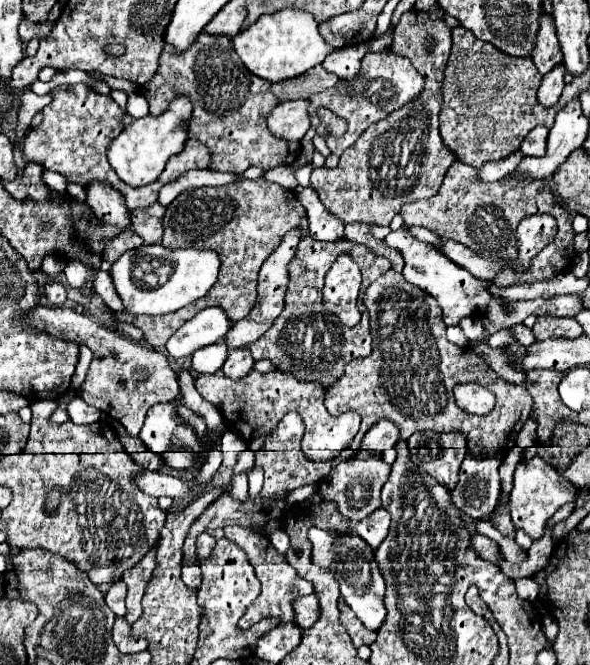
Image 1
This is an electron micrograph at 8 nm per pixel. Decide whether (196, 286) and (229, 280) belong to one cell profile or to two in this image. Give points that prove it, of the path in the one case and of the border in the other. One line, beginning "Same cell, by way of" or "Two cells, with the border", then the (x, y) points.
Two cells, with the border (180, 309), (204, 297), (214, 286), (221, 269), (221, 257), (218, 255)

